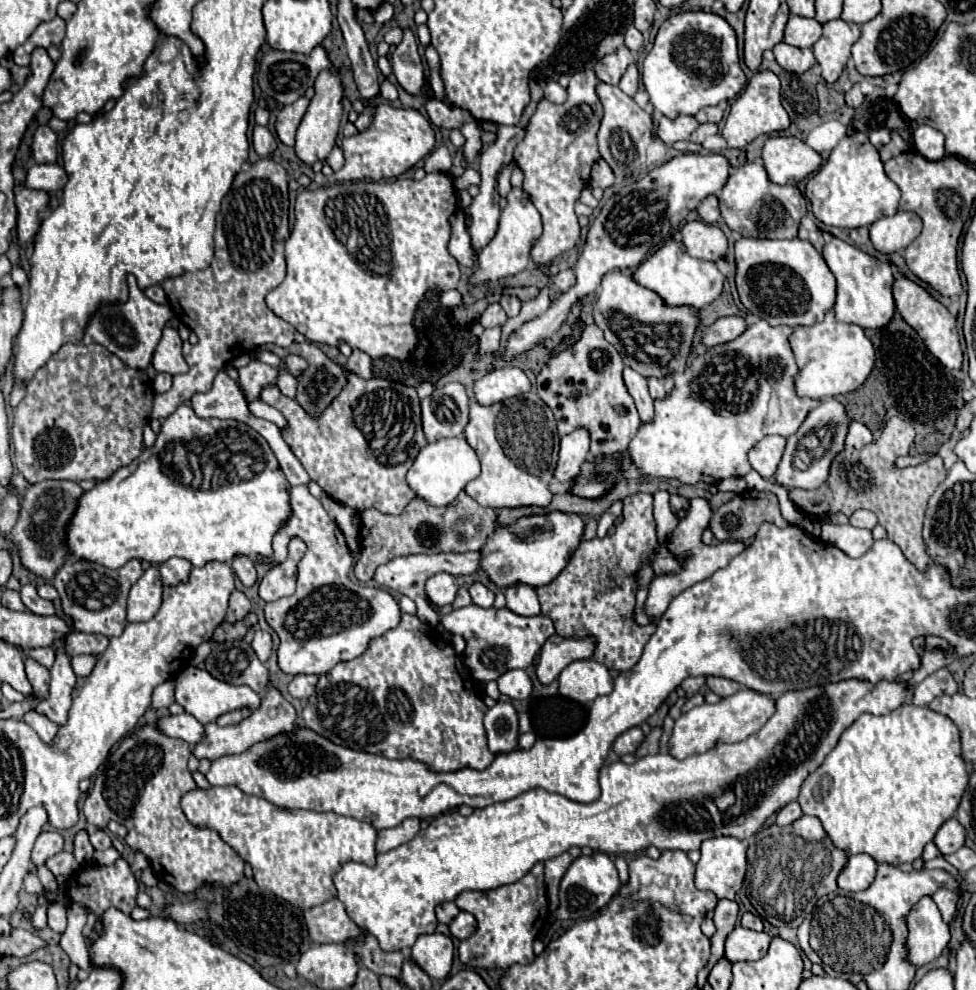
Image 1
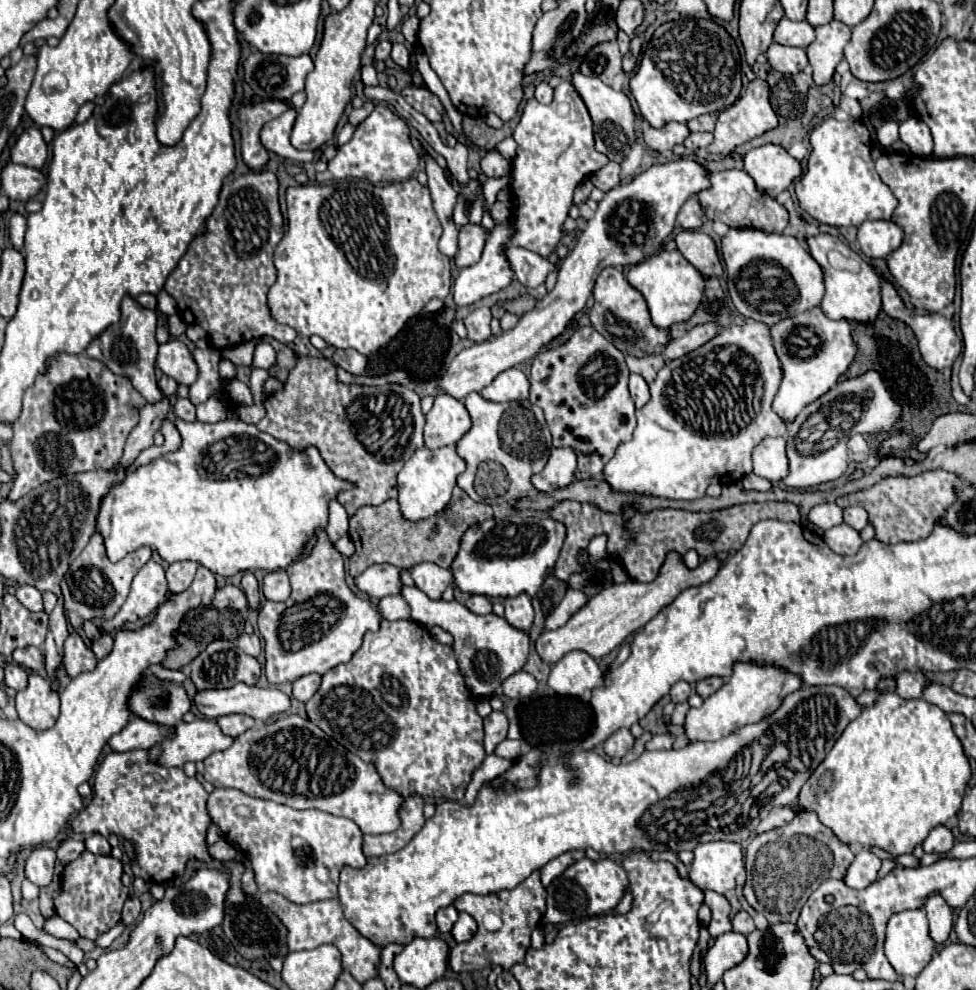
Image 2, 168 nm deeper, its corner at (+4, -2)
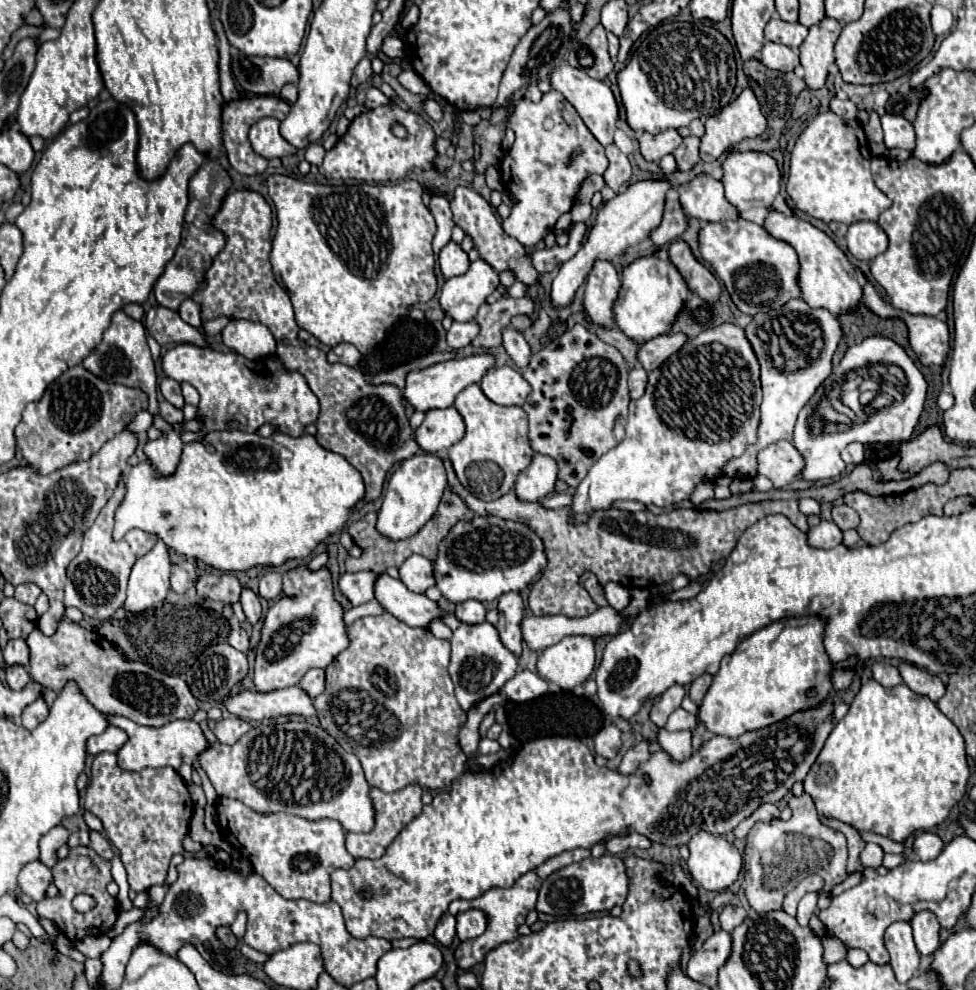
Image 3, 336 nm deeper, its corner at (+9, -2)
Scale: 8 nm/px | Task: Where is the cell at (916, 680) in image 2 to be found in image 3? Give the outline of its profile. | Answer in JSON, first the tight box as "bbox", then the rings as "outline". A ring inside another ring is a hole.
{"bbox":[870,659,902,687],"outline":[[[876,659],[876,661],[872,661],[870,669],[872,669],[874,679],[878,683],[882,683],[884,687],[894,687],[894,685],[900,685],[902,683],[902,677],[900,677],[898,669],[892,665],[892,661]]]}

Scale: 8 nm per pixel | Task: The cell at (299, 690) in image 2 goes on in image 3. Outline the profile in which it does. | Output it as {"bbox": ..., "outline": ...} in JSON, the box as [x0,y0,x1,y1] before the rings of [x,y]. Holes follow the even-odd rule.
{"bbox":[300,669,326,697],"outline":[[[310,669],[302,681],[300,681],[300,687],[310,695],[310,697],[316,697],[324,691],[326,687],[326,675],[324,675],[324,669]]]}

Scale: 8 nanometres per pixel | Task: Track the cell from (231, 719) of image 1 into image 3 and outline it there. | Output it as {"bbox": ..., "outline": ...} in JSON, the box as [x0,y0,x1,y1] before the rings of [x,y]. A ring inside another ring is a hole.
{"bbox":[214,717,250,745],"outline":[[[224,717],[216,723],[214,727],[214,735],[218,737],[220,743],[224,745],[232,745],[236,743],[246,731],[250,729],[250,723],[240,719],[240,717]]]}

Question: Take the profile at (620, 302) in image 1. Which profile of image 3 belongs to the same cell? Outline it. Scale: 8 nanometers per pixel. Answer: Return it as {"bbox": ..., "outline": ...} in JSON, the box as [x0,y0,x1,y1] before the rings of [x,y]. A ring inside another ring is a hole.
{"bbox":[584,261,620,327],"outline":[[[596,261],[588,273],[584,291],[584,309],[592,317],[592,323],[612,327],[612,303],[620,291],[620,275],[610,261]]]}

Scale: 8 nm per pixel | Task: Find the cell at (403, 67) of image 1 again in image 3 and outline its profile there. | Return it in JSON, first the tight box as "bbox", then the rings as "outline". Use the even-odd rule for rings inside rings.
{"bbox":[382,35,404,59],"outline":[[[388,35],[382,43],[382,53],[392,57],[392,59],[402,59],[404,57],[404,43],[400,37],[394,37],[394,35]]]}

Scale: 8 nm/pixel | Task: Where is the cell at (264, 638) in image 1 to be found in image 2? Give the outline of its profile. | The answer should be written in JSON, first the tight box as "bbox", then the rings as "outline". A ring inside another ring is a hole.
{"bbox":[239,633,261,657],"outline":[[[243,633],[243,635],[239,637],[239,647],[241,647],[247,655],[251,655],[251,657],[257,657],[257,655],[261,653],[261,641],[259,641],[257,635],[247,635],[247,633]]]}

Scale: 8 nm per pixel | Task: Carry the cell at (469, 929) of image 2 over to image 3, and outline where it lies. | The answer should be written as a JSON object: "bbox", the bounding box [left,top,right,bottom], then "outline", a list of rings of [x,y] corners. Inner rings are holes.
{"bbox":[456,909,488,941],"outline":[[[468,909],[468,911],[460,913],[456,917],[456,921],[458,921],[456,923],[458,939],[466,941],[466,939],[474,939],[486,931],[488,915],[484,915],[484,911],[480,911],[480,909]]]}

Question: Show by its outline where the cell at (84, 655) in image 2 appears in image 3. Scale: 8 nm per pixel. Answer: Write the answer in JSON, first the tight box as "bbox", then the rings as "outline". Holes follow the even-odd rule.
{"bbox":[26,621,198,727],"outline":[[[60,621],[54,635],[44,635],[38,627],[26,639],[30,649],[28,671],[32,681],[60,693],[68,681],[76,683],[80,693],[104,715],[122,715],[134,723],[148,727],[162,727],[176,719],[192,719],[198,703],[190,693],[186,681],[178,675],[166,675],[146,663],[126,659],[124,651],[72,621]]]}

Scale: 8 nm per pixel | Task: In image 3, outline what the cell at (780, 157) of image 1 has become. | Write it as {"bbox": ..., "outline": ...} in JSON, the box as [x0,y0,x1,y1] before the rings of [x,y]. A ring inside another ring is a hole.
{"bbox":[722,151,780,213],"outline":[[[744,151],[744,153],[730,153],[726,161],[722,163],[722,185],[726,199],[738,209],[738,213],[746,211],[744,201],[756,201],[762,203],[760,207],[770,207],[774,197],[778,195],[780,189],[780,171],[776,167],[776,161],[766,155],[766,153],[756,153],[756,151]]]}

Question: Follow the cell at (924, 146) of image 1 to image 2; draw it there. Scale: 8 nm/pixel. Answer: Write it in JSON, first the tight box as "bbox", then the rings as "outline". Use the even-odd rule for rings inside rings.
{"bbox":[899,119,933,157],"outline":[[[907,119],[905,123],[899,125],[899,137],[905,145],[909,145],[909,149],[915,155],[921,157],[931,157],[933,155],[933,137],[929,127],[921,121],[921,119]]]}

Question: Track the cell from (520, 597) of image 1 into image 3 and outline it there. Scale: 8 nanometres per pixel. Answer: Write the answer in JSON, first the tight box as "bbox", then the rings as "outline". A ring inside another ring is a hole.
{"bbox":[496,593,524,657],"outline":[[[504,593],[498,599],[500,621],[496,625],[500,641],[506,649],[510,649],[516,657],[522,655],[522,637],[520,637],[520,619],[524,617],[524,603],[518,593]]]}

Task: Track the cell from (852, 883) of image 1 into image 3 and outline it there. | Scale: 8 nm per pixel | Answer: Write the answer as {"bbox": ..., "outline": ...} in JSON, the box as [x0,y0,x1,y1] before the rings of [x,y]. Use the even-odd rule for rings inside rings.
{"bbox":[860,843,884,869],"outline":[[[866,843],[864,851],[860,853],[860,861],[864,867],[872,867],[872,869],[878,869],[882,865],[882,857],[884,857],[884,851],[880,845],[876,843]]]}

